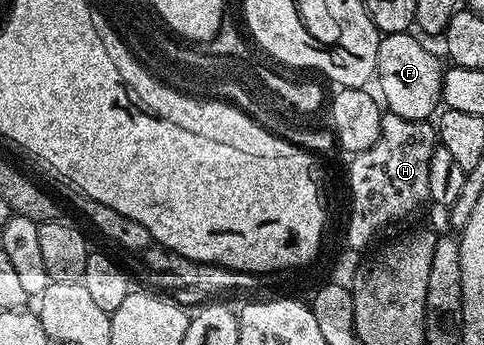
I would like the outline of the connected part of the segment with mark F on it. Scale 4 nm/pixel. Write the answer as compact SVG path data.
M410 31L389 32L380 39L375 67L377 84L379 80L378 95L387 112L410 120L430 121L436 115L435 107L438 109L443 99L445 64L422 44L424 41L418 35L411 35Z

